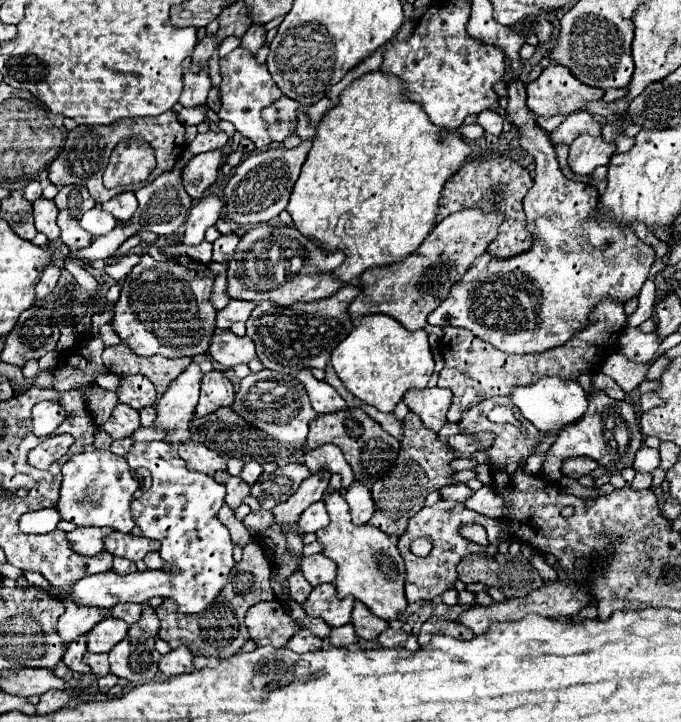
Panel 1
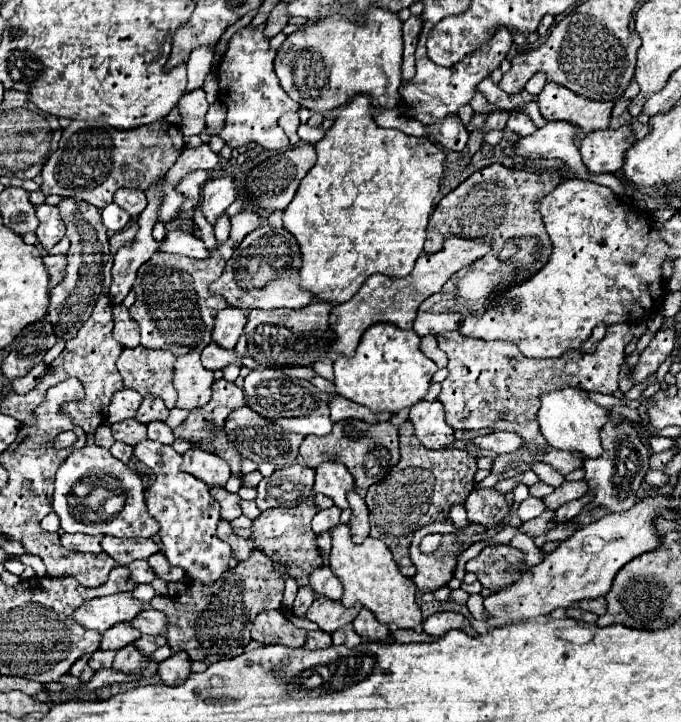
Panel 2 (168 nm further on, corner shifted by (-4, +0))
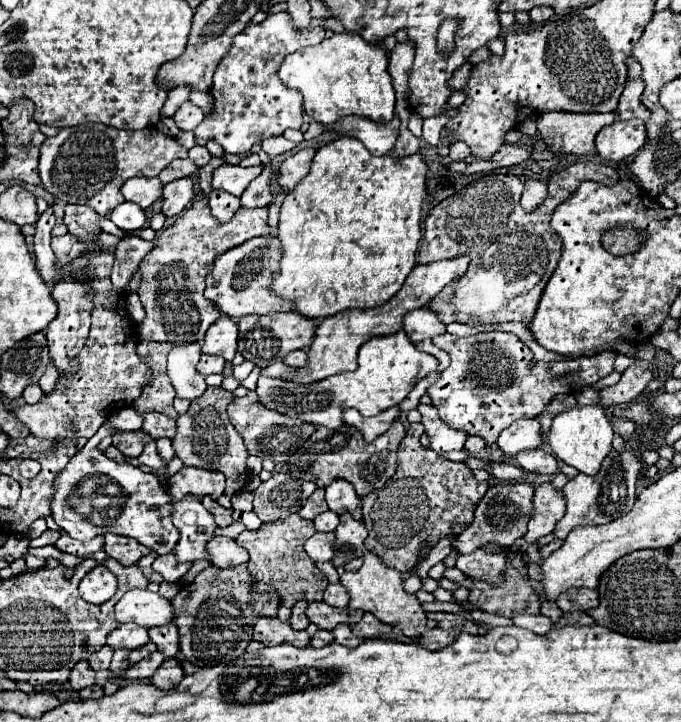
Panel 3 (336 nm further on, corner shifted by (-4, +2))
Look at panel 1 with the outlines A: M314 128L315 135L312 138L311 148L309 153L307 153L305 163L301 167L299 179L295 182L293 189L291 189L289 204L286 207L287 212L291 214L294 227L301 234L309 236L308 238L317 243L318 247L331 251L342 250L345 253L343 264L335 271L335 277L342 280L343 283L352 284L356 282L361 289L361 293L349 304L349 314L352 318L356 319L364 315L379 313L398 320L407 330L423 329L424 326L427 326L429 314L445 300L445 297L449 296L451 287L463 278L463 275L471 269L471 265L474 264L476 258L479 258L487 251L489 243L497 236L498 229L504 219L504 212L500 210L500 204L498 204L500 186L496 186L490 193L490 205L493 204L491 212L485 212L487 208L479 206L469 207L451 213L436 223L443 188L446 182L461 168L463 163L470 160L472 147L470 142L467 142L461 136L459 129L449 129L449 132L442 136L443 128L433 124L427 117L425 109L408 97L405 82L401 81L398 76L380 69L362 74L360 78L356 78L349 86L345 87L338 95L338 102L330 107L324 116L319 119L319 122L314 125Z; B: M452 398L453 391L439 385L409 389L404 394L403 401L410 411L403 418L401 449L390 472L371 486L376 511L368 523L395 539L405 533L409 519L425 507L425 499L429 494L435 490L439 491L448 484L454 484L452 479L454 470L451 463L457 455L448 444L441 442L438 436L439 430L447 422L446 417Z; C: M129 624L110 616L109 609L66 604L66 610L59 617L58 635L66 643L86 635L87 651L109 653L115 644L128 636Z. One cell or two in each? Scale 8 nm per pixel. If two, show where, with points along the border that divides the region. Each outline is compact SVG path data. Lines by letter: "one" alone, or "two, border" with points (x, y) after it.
A: two, border (436, 223), (413, 251), (396, 262), (368, 267), (358, 277), (356, 282)
B: two, border (409, 411), (413, 411), (424, 425), (437, 433)
C: two, border (109, 615), (102, 618), (86, 635)

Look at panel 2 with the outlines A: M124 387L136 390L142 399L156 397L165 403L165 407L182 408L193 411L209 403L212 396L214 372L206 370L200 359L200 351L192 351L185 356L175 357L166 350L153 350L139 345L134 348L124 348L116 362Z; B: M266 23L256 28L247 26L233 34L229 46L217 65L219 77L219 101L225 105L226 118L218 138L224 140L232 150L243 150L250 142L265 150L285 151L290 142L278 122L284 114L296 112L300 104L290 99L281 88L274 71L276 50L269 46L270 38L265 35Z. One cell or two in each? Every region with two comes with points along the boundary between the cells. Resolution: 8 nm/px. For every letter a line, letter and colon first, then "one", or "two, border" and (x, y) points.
A: two, border (176, 357), (172, 364), (171, 377), (172, 386), (177, 395), (176, 406)
B: one

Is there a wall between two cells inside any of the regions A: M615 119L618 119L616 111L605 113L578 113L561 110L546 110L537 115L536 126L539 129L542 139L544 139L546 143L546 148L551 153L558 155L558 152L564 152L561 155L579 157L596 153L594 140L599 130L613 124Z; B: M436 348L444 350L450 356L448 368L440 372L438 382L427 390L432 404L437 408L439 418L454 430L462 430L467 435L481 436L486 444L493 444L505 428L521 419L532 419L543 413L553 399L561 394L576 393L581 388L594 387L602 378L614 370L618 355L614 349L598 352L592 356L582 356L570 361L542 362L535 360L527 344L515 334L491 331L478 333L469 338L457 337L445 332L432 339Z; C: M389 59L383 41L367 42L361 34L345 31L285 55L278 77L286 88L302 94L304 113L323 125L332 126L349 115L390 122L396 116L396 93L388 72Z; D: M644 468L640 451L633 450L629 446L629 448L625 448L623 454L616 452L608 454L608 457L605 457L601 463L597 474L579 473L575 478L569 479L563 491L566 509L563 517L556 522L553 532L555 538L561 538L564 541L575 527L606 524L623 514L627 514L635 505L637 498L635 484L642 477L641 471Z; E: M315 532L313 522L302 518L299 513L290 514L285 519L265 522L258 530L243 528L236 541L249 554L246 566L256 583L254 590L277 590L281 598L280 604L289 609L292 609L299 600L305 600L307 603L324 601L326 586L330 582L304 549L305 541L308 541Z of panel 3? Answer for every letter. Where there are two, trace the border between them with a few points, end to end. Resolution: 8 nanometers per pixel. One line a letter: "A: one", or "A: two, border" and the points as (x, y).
A: one
B: one
C: one
D: one
E: one

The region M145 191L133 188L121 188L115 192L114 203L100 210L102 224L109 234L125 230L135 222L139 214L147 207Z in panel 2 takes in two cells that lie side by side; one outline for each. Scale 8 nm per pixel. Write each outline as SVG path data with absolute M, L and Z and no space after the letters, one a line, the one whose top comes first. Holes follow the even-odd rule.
M121 188L115 192L114 203L126 210L136 220L147 207L148 200L143 190Z
M116 203L106 205L100 210L102 224L105 225L109 234L125 230L131 223L135 222L131 214L119 207Z

